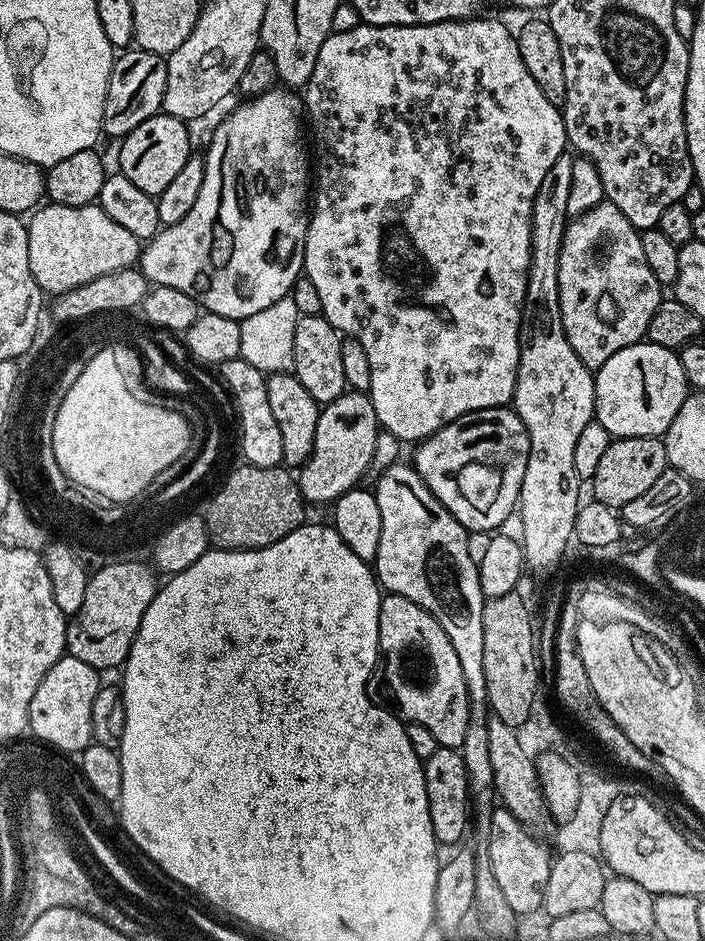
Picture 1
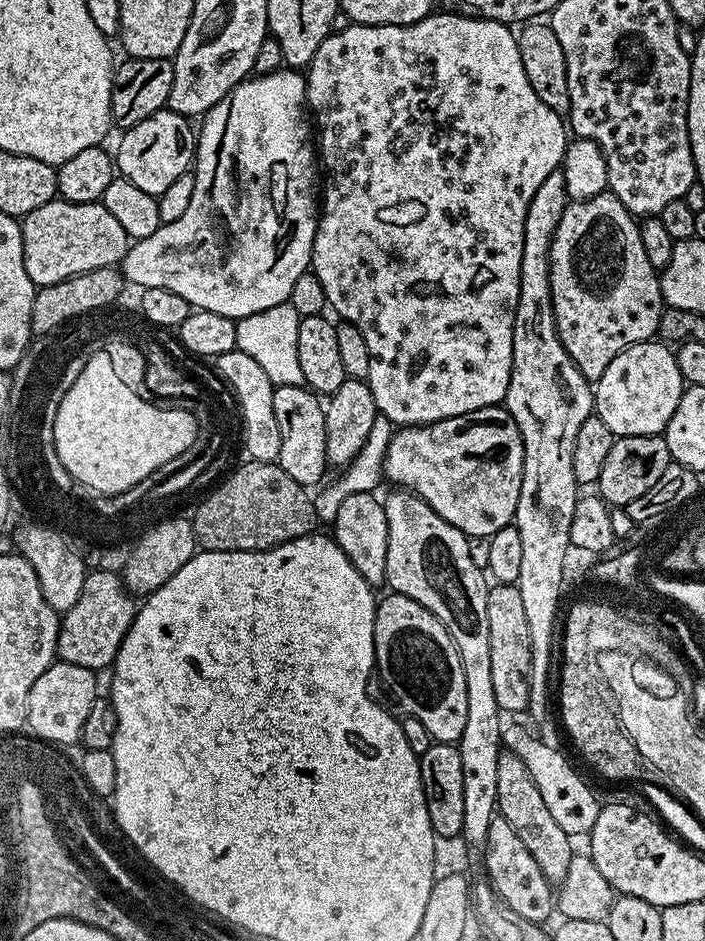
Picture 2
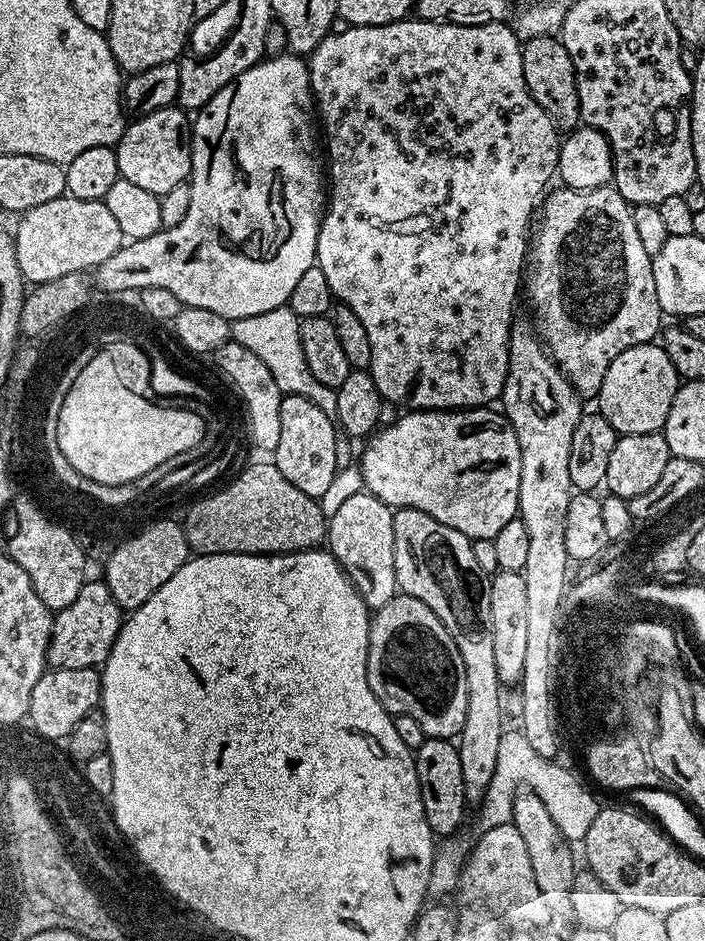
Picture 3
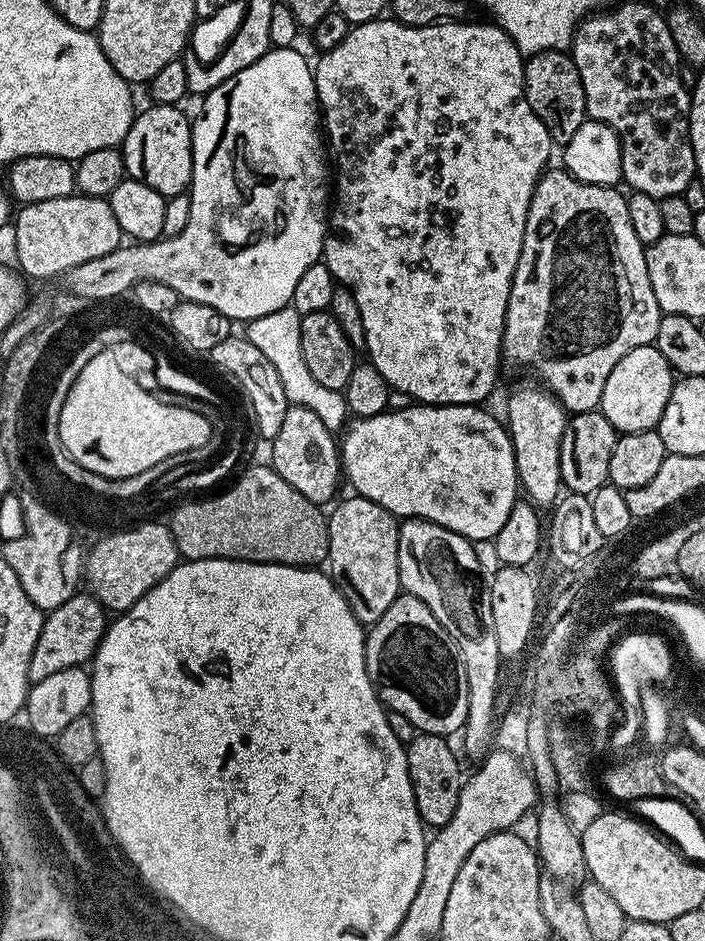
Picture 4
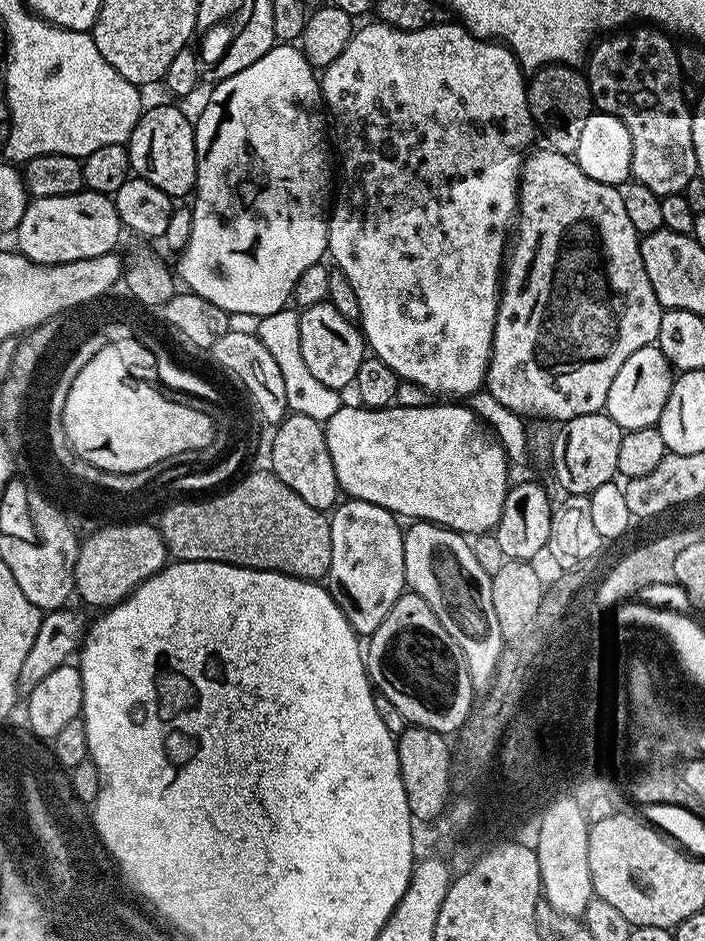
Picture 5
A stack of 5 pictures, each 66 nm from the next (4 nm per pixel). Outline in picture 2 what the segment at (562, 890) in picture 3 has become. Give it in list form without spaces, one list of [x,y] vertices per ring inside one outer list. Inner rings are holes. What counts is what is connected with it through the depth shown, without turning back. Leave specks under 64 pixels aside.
[[[511,750],[501,751],[498,758],[498,798],[496,799],[498,815],[506,818],[510,826],[514,826],[514,834],[522,838],[522,846],[534,854],[534,862],[538,862],[538,870],[546,874],[548,883],[558,886],[566,878],[566,870],[570,868],[573,854],[570,838],[558,822],[550,814],[538,786],[534,786],[534,778],[530,778],[530,770],[521,756]]]

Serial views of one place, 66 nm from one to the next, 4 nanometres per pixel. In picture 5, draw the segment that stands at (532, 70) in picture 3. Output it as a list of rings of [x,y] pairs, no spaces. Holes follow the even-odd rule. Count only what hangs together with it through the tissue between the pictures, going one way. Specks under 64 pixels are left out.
[[[547,64],[545,68],[535,69],[535,71],[531,73],[530,79],[527,81],[527,86],[530,114],[532,115],[537,133],[539,133],[541,137],[544,135],[543,143],[556,152],[560,152],[563,156],[572,156],[578,150],[578,141],[582,138],[582,130],[586,126],[586,118],[590,118],[590,114],[594,110],[592,95],[590,94],[590,90],[588,89],[587,75],[585,75],[585,73],[581,71],[579,67],[573,66],[571,64]]]

